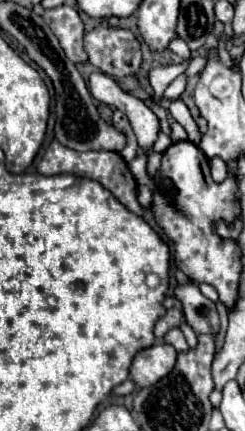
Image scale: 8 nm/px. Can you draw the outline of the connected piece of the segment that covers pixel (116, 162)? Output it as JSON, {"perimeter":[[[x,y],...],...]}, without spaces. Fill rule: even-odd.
{"perimeter":[[[53,140],[49,144],[49,148],[45,150],[45,156],[41,158],[37,170],[39,170],[39,174],[43,172],[43,176],[73,174],[73,176],[95,180],[103,188],[107,188],[127,210],[131,210],[137,216],[143,214],[143,208],[137,202],[137,184],[135,184],[135,178],[131,176],[125,160],[117,152],[93,152],[93,150],[91,152],[75,152],[75,150],[69,150],[65,146],[61,146],[57,140]]]}

